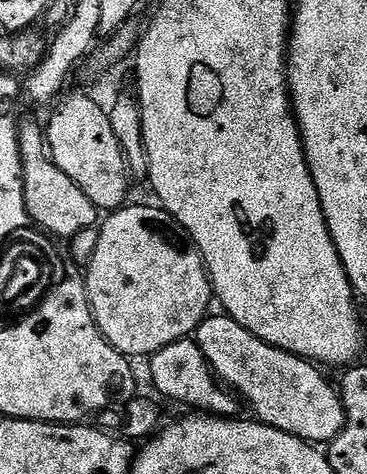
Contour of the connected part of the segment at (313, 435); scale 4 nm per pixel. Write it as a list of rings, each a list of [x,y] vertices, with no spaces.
[[[227,313],[209,314],[194,332],[216,378],[252,406],[251,414],[267,427],[290,433],[313,445],[327,445],[342,433],[346,413],[339,390],[324,380],[315,362],[278,349],[250,333]]]

